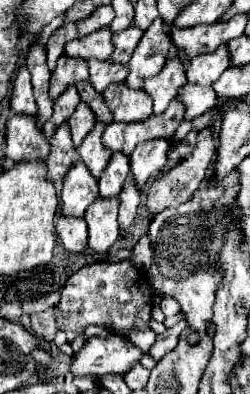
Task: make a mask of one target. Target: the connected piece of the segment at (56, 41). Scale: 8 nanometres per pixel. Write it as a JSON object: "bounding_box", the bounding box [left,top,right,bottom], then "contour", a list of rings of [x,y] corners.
{"bounding_box":[45,23,77,71],"contour":[[[65,23],[65,25],[61,25],[61,27],[49,37],[45,49],[47,49],[47,65],[49,65],[51,71],[55,71],[55,63],[57,63],[57,59],[61,57],[65,43],[71,41],[71,39],[75,39],[75,37],[77,37],[75,23]]]}

